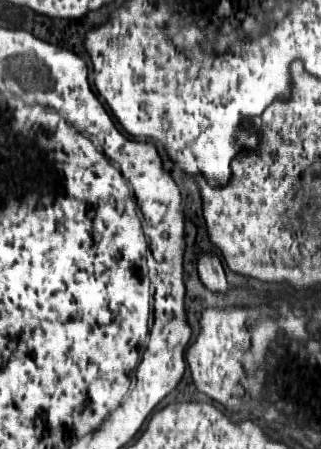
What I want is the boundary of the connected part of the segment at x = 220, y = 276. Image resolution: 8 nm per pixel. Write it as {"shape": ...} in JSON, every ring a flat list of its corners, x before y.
{"shape":[[203,254,197,260,197,270,199,270,199,278,205,284,205,288,213,294,227,294,229,284,225,280,225,272,223,266,219,262,219,258,215,254]]}

